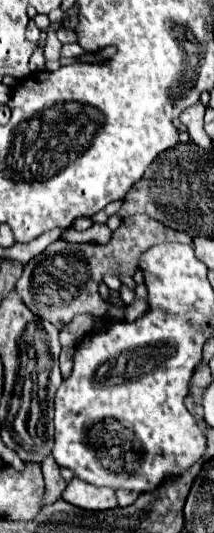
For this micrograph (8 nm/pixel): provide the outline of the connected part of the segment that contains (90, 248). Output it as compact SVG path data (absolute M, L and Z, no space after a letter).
M138 214L134 218L122 220L120 228L112 232L112 240L108 244L88 244L88 242L68 242L64 238L56 240L46 248L44 254L32 258L16 284L18 294L24 304L40 318L50 320L58 330L62 330L68 322L72 322L78 314L102 316L106 312L106 304L98 292L98 284L106 274L110 276L134 276L138 268L138 258L150 246L160 242L192 242L186 232L176 232L166 228L162 222L150 218L148 214Z

